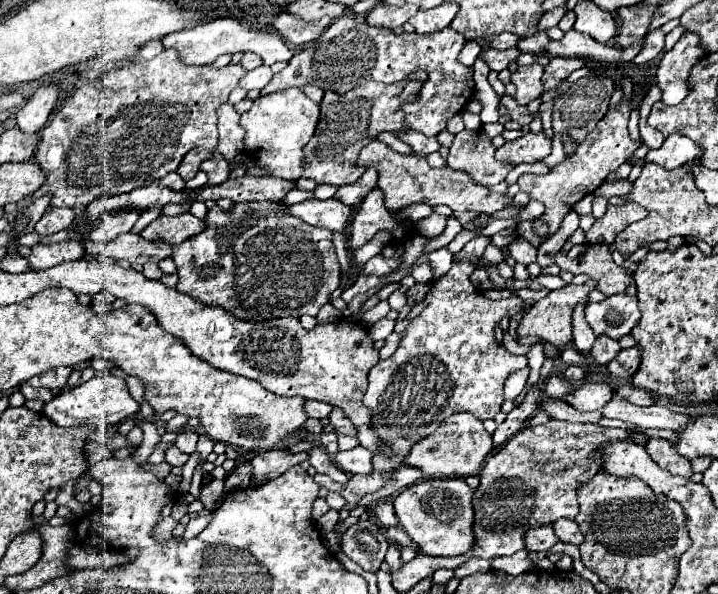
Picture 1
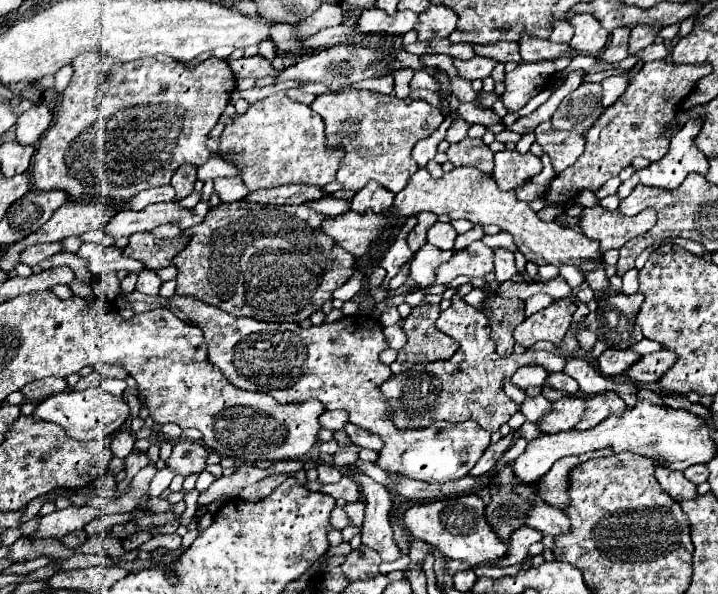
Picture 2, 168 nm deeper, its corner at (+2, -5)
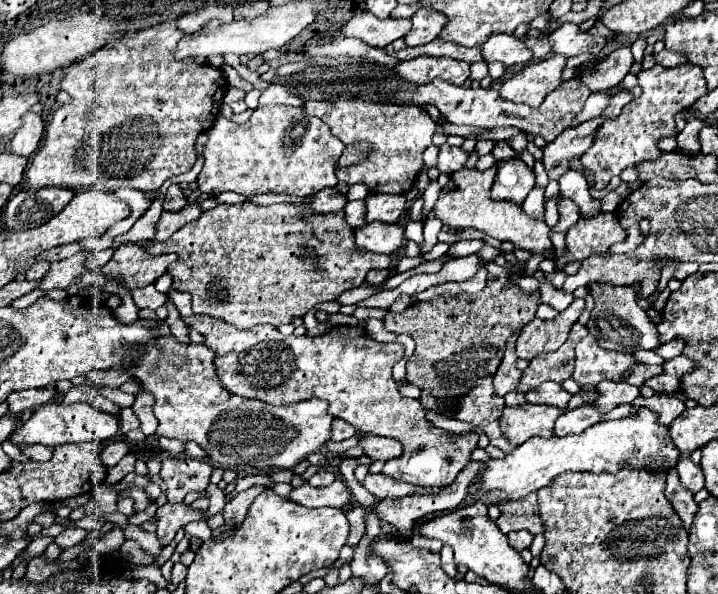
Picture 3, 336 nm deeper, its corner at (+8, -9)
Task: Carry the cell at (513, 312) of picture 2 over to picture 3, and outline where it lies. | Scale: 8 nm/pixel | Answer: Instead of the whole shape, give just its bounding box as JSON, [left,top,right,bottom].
[384,264,538,410]

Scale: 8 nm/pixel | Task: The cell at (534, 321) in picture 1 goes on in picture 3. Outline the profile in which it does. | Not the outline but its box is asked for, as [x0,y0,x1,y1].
[516,298,584,362]

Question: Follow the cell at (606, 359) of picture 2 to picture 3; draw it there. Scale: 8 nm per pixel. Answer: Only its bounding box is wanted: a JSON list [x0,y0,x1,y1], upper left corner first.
[626,364,664,386]

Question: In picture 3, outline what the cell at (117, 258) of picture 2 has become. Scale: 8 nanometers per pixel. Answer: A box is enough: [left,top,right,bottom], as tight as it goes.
[38,250,90,290]

